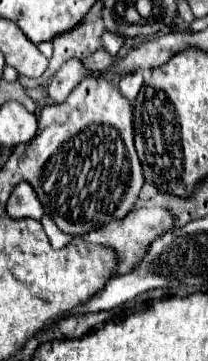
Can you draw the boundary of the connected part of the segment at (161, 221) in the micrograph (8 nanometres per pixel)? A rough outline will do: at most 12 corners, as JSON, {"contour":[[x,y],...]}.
{"contour":[[162,207],[124,219],[82,235],[116,249],[118,273],[138,267],[142,247],[176,225]]}

